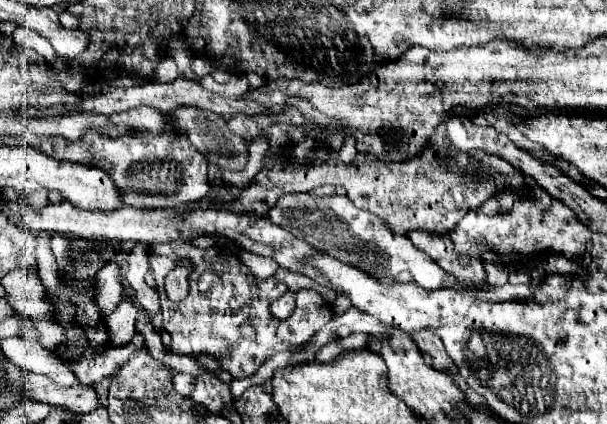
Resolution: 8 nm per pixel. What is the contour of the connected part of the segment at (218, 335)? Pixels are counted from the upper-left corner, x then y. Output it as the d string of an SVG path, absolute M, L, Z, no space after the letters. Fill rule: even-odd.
M233 254L215 256L209 264L211 268L203 262L193 272L189 296L181 302L172 302L165 294L164 280L175 266L173 258L149 257L149 269L154 273L157 290L161 294L162 326L171 334L171 350L179 354L209 352L217 356L222 367L231 372L234 379L253 376L261 364L283 348L297 348L309 342L333 316L327 302L315 290L297 290L295 296L300 304L296 304L288 318L278 320L269 312L269 306L288 290L285 284L275 278L257 280L253 272Z

